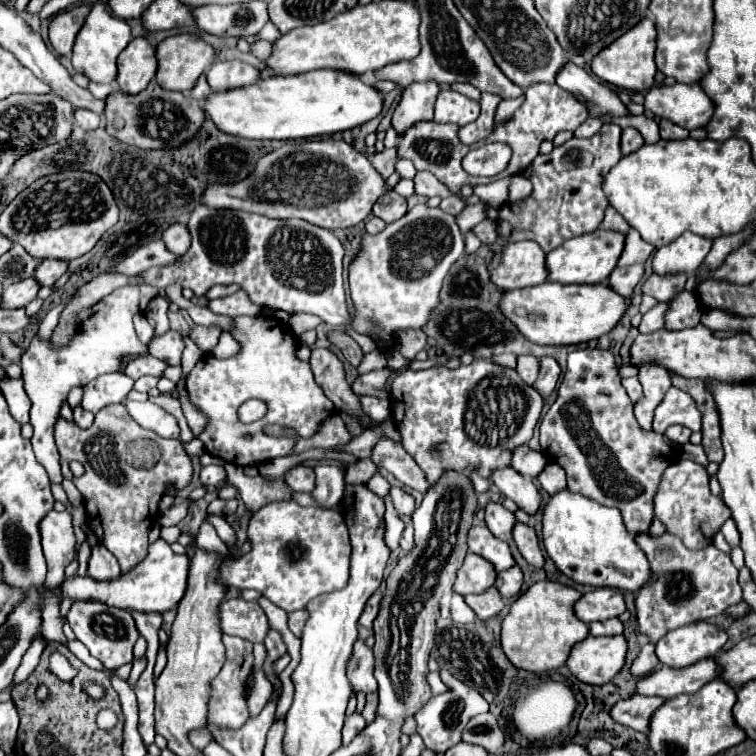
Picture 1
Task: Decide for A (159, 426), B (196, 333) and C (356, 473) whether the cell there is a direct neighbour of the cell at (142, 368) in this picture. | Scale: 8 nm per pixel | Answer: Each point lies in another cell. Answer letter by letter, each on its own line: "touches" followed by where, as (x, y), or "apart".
A: apart
B: apart
C: apart

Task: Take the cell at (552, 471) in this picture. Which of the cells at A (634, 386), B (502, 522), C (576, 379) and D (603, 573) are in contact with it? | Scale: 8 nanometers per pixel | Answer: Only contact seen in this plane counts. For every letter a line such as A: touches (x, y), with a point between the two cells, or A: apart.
A: apart
B: apart
C: touches (560, 466)
D: touches (559, 490)

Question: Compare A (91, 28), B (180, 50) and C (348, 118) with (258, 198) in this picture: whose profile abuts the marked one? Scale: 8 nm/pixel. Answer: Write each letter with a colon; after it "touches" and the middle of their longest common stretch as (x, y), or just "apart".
A: apart
B: apart
C: touches (310, 138)

